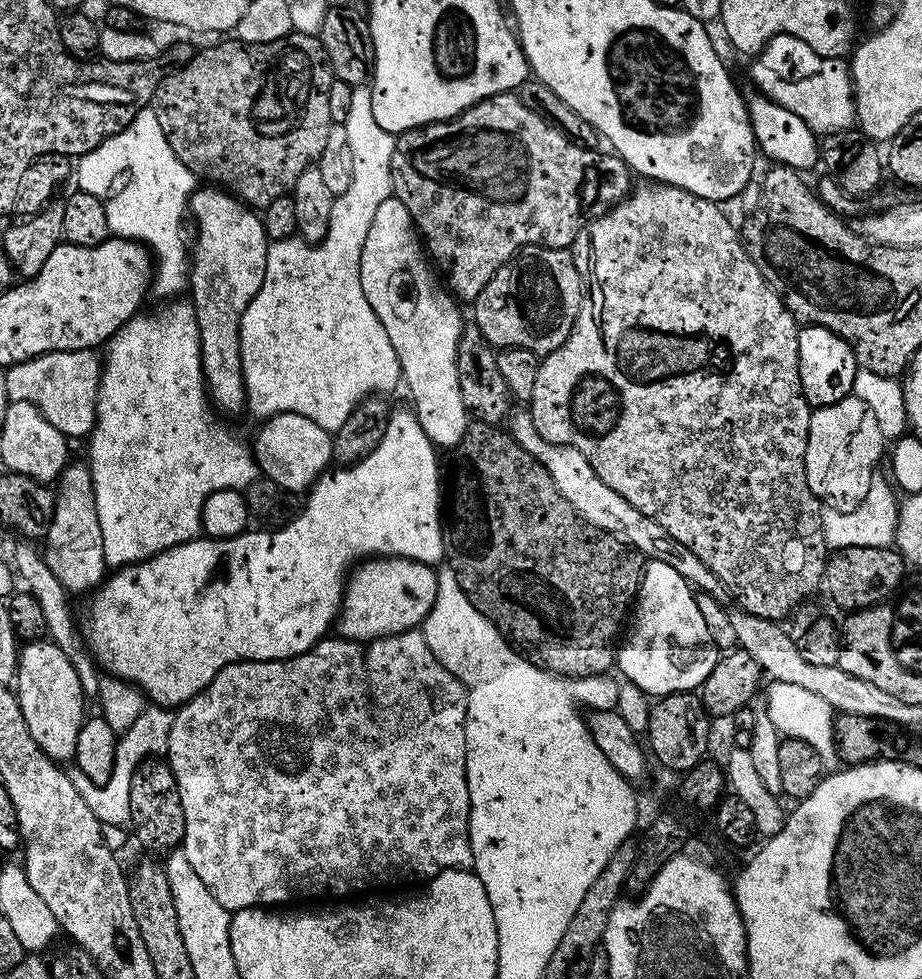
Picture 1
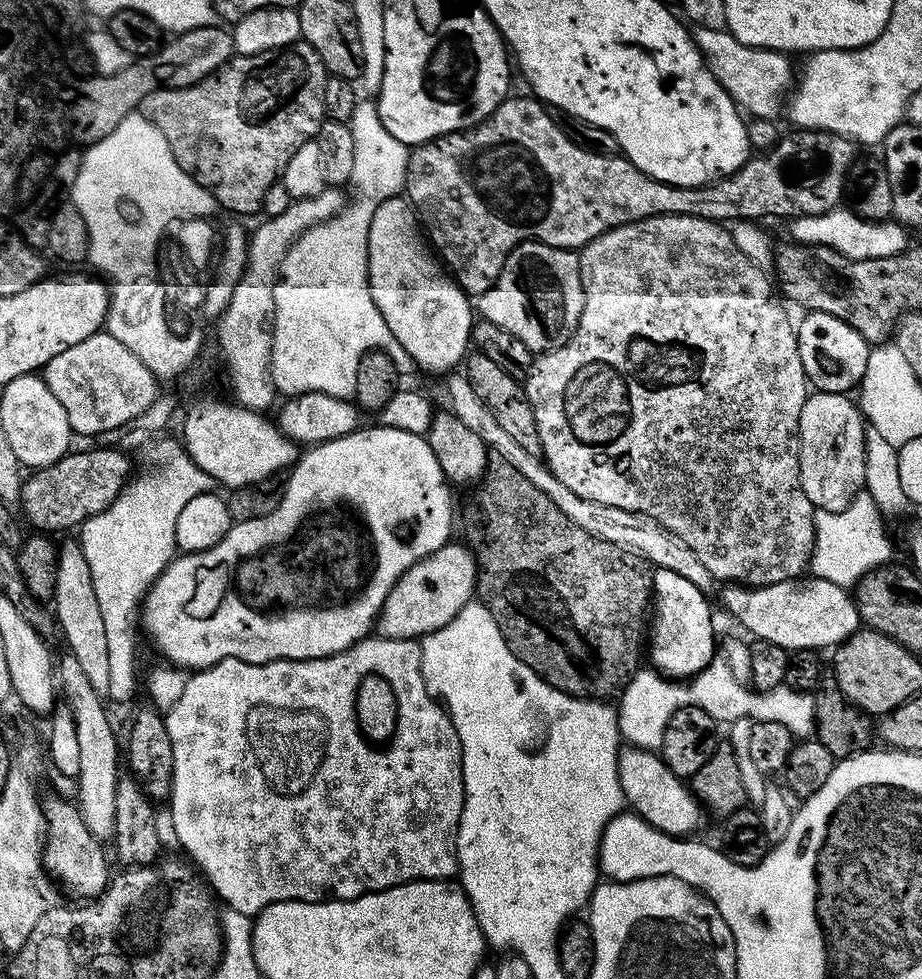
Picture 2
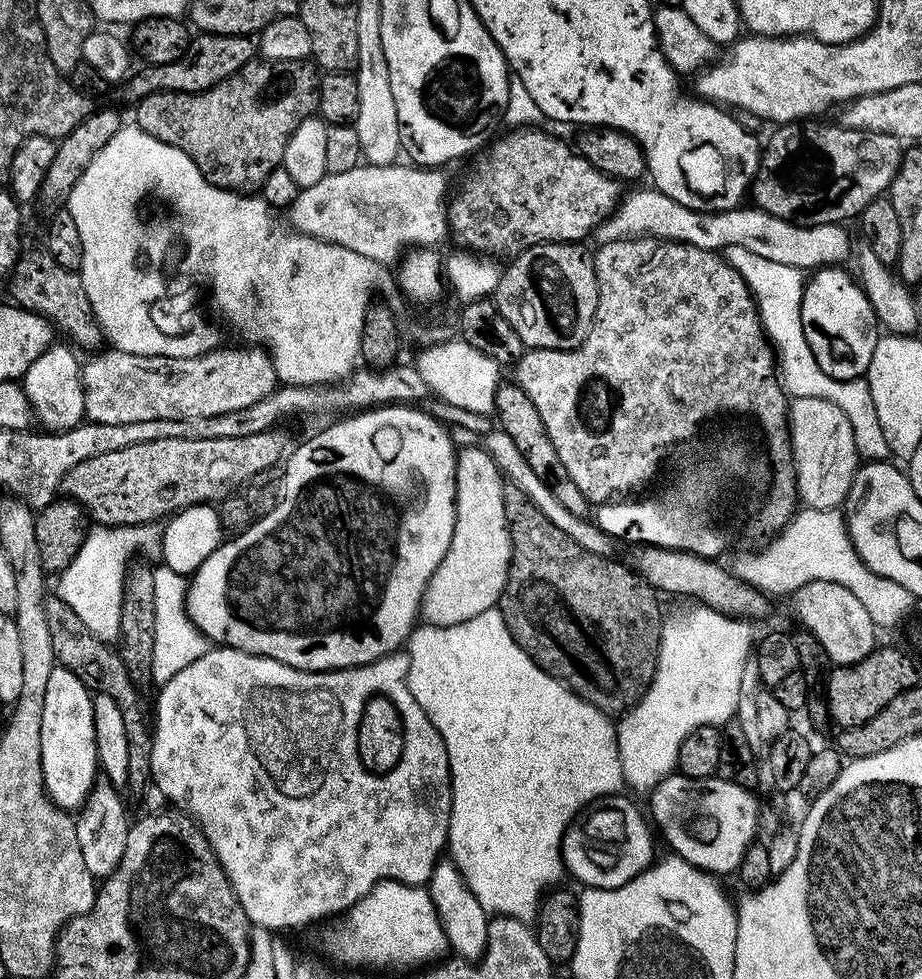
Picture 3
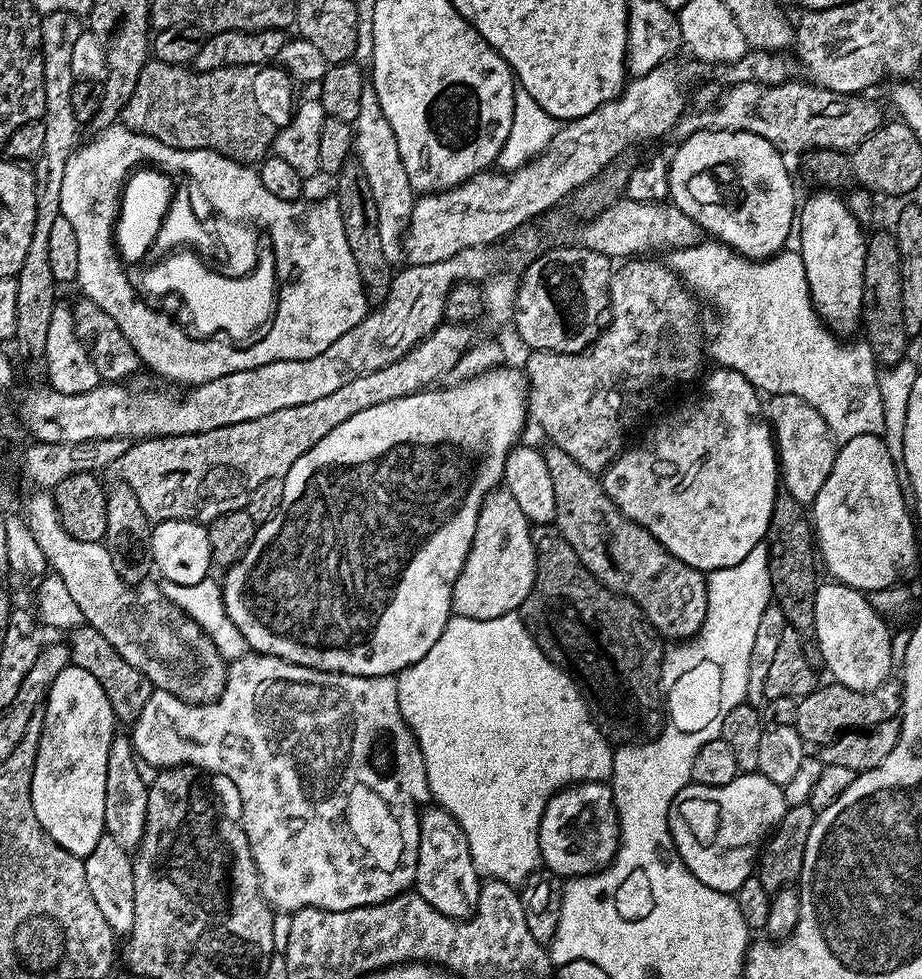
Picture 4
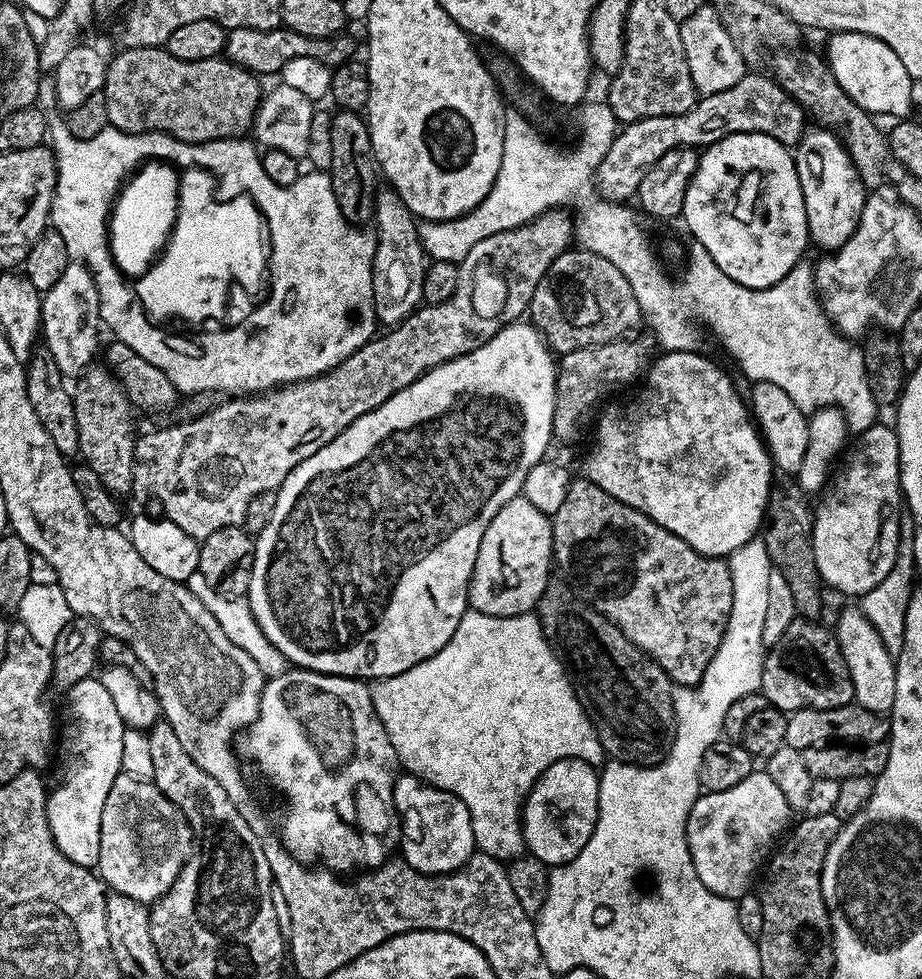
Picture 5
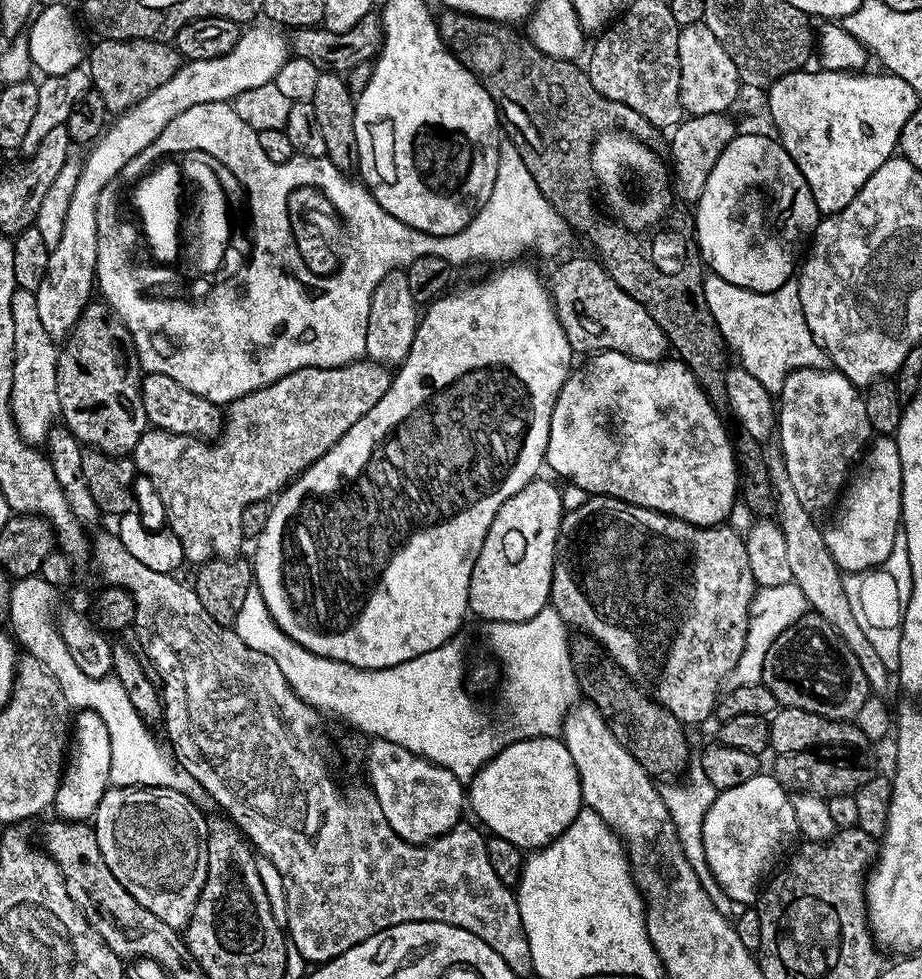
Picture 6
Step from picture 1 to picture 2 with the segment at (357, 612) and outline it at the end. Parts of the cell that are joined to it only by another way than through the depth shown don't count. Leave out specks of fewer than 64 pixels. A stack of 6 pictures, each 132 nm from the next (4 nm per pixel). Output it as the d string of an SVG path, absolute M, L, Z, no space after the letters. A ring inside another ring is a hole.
M449 542L443 544L438 551L422 558L414 566L406 569L398 578L386 598L380 611L378 632L391 640L416 640L429 636L434 630L442 630L456 617L458 610L473 599L476 590L476 559L463 543Z

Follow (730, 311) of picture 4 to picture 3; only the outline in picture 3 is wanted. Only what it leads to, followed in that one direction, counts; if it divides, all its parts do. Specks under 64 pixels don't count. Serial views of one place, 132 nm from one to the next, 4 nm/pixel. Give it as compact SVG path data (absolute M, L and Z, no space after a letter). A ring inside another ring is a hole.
M742 246L725 248L722 255L752 291L756 307L760 309L760 322L764 325L764 334L778 353L778 375L784 391L792 398L798 396L826 398L826 402L834 402L834 406L838 406L838 410L842 410L842 414L850 418L857 457L864 462L888 460L892 452L886 444L885 435L882 434L881 423L878 422L867 381L864 378L858 380L830 378L830 374L826 374L822 366L818 366L818 358L814 358L814 350L810 350L810 342L806 342L800 317L800 300L804 296L806 283L805 273L794 266L782 266L782 262L770 262L770 258L750 254L750 250L742 250Z

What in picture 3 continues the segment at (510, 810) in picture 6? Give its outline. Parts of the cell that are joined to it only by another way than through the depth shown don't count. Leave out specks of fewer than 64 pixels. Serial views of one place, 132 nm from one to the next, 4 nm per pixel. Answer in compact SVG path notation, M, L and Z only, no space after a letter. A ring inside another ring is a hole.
M624 794L601 796L599 800L593 800L582 815L575 822L568 825L564 832L564 840L560 843L560 857L564 860L567 875L573 876L584 888L617 888L626 886L638 874L642 874L651 868L654 857L657 855L656 844L652 841L653 829L649 821L636 809L632 800L627 800Z

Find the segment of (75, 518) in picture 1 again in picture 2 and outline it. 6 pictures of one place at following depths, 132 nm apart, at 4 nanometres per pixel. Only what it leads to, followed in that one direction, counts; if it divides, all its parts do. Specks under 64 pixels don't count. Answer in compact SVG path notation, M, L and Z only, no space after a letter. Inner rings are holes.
M75 543L59 549L56 558L56 589L52 595L54 615L59 631L64 632L70 654L78 658L82 670L89 681L98 690L98 694L107 697L110 690L110 661L106 636L106 625L102 622L102 610L98 608L98 594L94 594L94 582L90 576L90 566L84 552Z

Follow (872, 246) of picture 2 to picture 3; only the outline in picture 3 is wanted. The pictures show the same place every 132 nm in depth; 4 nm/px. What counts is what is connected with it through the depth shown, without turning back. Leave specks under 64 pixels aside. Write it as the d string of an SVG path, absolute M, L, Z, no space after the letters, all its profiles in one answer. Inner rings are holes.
M647 186L641 192L632 192L623 197L620 203L617 204L615 212L596 229L594 236L597 241L603 242L606 240L630 240L634 236L654 236L657 240L677 240L679 244L689 244L690 246L698 246L702 250L710 250L711 252L720 252L725 248L730 246L742 246L742 250L750 250L750 254L758 254L762 258L770 258L770 262L782 262L782 266L794 266L801 270L815 270L821 266L836 266L841 262L840 260L849 259L850 256L850 244L848 248L848 232L847 227L841 226L839 224L823 224L822 226L814 226L813 228L804 228L801 224L791 224L786 222L782 218L774 218L770 214L766 214L761 208L755 206L741 206L738 208L731 208L725 212L699 212L693 208L687 208L682 206L682 202L674 202L674 198L670 198L666 193L657 190L655 187Z

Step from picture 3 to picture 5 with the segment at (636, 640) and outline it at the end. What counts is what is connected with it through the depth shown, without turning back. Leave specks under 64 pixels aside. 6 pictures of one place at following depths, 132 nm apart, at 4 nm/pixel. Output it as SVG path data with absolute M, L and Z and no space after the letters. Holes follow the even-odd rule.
M548 583L534 612L540 618L548 645L556 651L565 672L575 681L576 697L595 726L605 753L622 764L661 764L676 737L676 698L671 678L658 662L634 646L634 642L630 642L630 638L614 622L610 622L610 618L594 610L567 583L564 584Z

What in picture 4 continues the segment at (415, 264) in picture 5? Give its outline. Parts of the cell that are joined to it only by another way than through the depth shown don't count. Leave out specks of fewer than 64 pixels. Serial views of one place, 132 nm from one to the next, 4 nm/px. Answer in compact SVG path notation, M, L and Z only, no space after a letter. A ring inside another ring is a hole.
M365 86L362 90L361 110L354 123L354 156L360 161L362 170L366 170L366 179L370 182L370 191L378 206L378 229L386 258L396 262L402 256L402 241L412 216L414 193L410 178L406 178L406 166L402 166L400 161L394 130L390 130L390 122L386 122L386 114L382 114L382 106L371 86Z

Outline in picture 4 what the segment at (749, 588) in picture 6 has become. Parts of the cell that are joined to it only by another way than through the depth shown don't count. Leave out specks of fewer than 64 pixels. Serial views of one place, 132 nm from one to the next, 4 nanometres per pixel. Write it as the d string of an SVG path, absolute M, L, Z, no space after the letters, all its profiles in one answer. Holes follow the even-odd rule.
M549 443L547 447L543 449L543 453L550 473L550 483L554 485L554 527L560 531L562 538L566 538L566 542L570 542L582 566L586 566L586 570L594 574L599 584L633 600L661 637L672 642L681 642L695 636L706 618L708 581L705 573L699 572L694 566L686 566L686 562L670 554L670 550L666 550L666 546L662 546L662 542L654 538L654 534L647 532L641 524L627 520L606 494L597 473L582 470L582 466L578 466L578 462L574 462L574 458L570 458L570 454L566 454L566 450L562 450L557 444Z

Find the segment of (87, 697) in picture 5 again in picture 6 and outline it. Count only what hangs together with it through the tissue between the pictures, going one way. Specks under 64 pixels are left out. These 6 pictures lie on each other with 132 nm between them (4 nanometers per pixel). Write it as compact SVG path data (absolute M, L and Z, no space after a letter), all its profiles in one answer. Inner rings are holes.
M87 710L77 711L70 732L70 751L56 791L55 815L62 820L91 821L98 810L98 802L102 802L104 793L110 787L109 778L110 730L106 730L106 722L102 722L98 714Z

